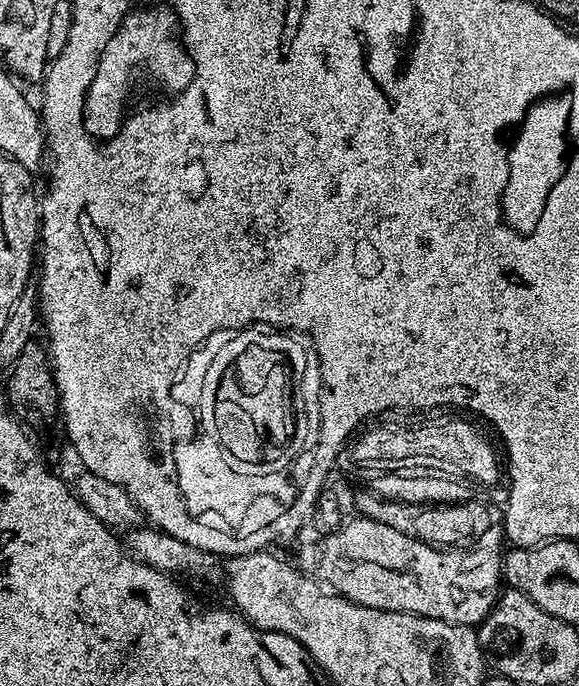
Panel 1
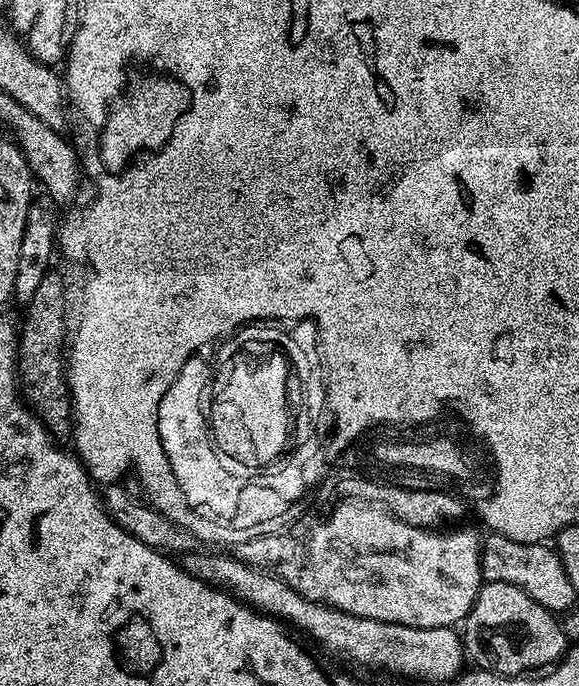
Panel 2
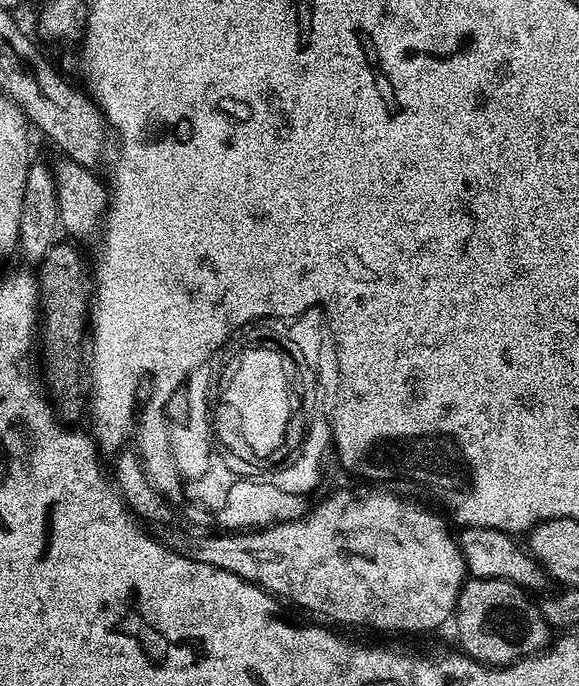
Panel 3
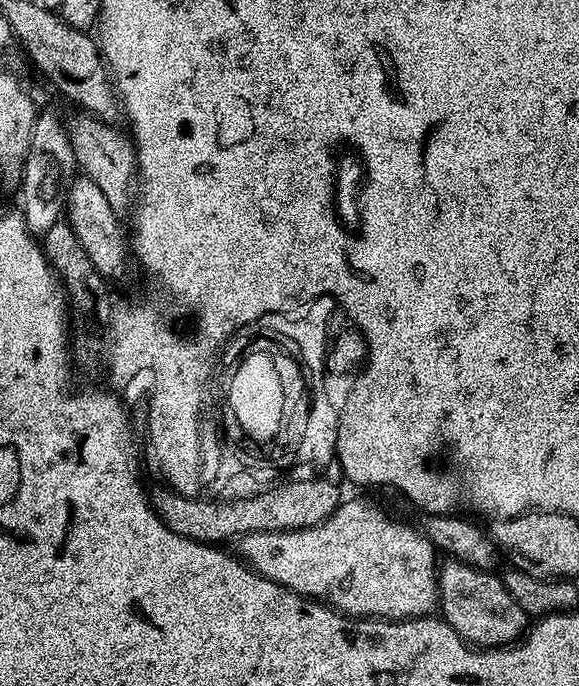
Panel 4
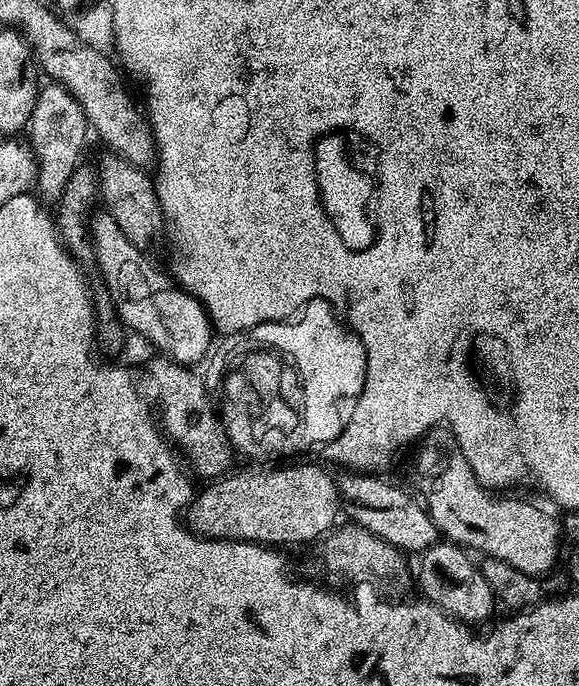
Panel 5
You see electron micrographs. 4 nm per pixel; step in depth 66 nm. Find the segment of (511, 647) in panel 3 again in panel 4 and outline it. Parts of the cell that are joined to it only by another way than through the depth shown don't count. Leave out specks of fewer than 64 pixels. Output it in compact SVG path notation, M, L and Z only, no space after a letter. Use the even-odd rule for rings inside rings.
M448 558L445 560L445 564L443 561L439 565L436 578L438 608L444 621L462 637L466 644L471 644L479 649L511 646L517 643L528 631L530 618L522 610L522 606L518 606L518 602L514 602L514 598L510 598L503 579L499 575L495 576L495 571L492 570L473 568L458 559Z

